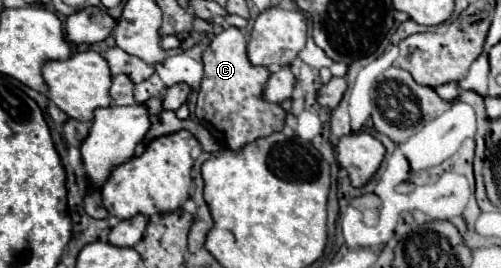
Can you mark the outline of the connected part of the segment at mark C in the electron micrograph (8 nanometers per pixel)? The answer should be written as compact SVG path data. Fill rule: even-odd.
M230 26L212 36L210 46L202 54L202 64L204 78L198 92L196 116L200 122L210 122L216 130L224 132L228 148L238 150L256 138L280 132L284 128L286 112L278 104L262 100L262 88L270 72L264 66L250 64L246 56L246 36L238 28Z

